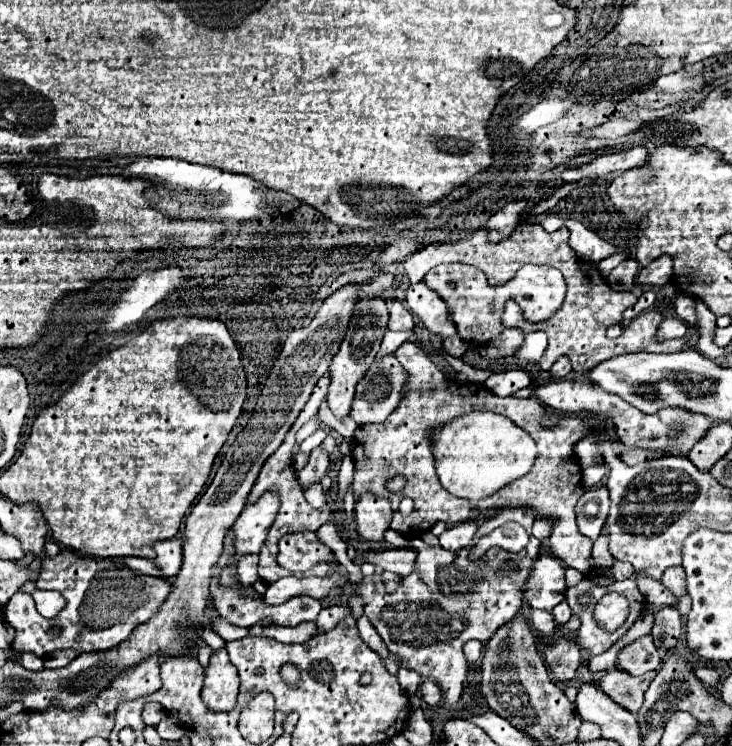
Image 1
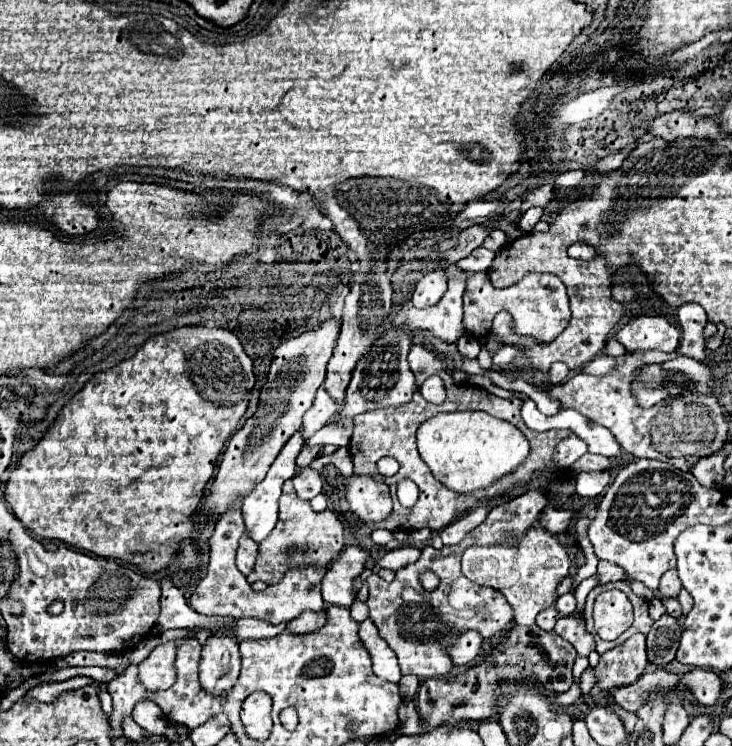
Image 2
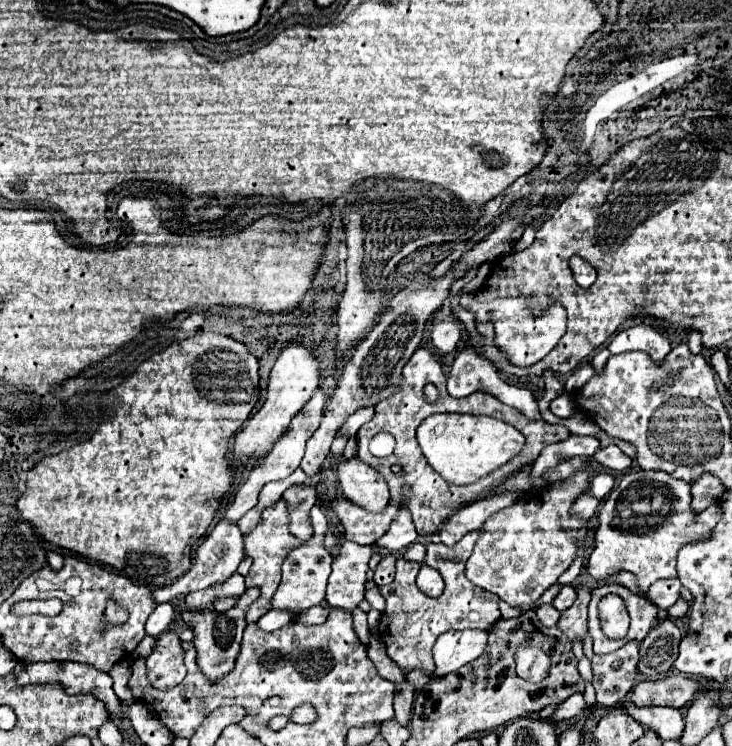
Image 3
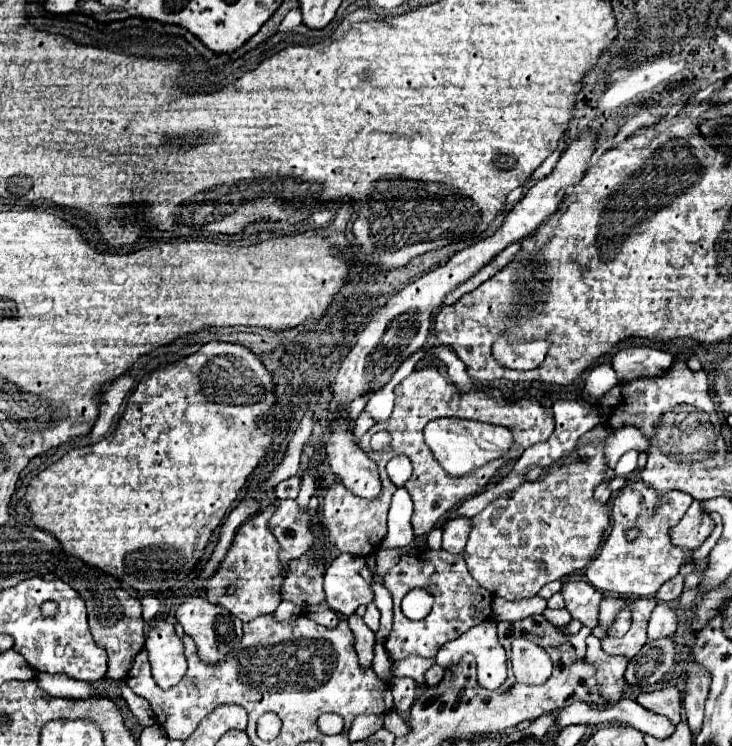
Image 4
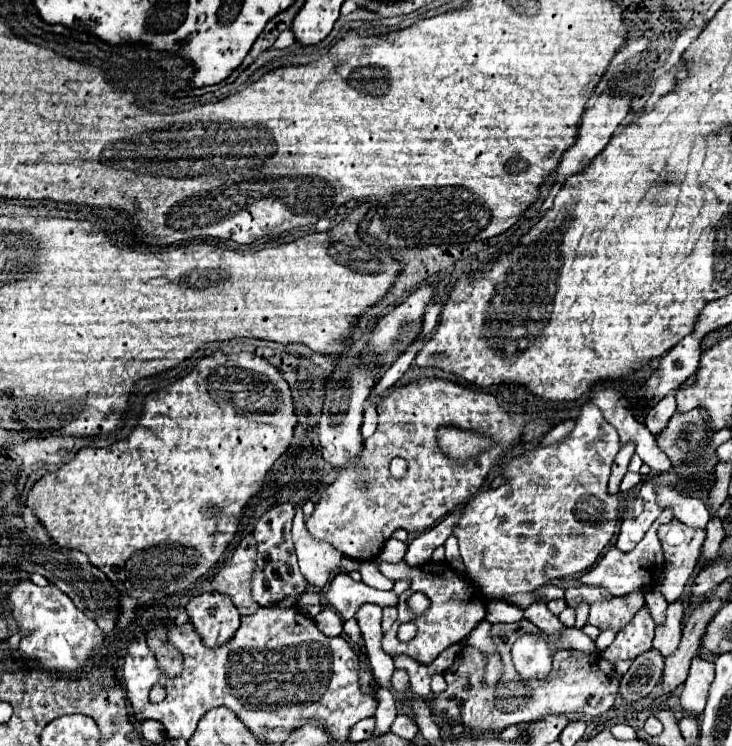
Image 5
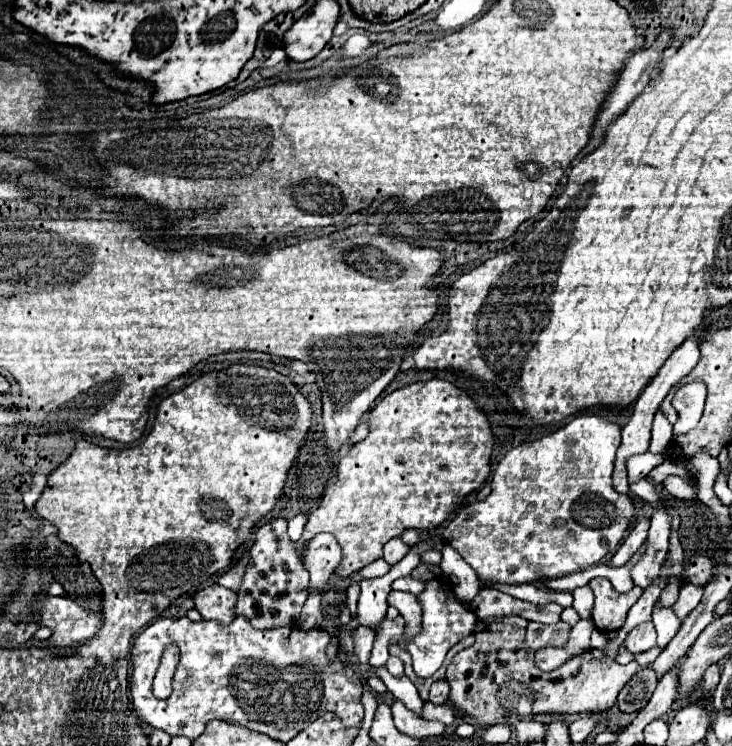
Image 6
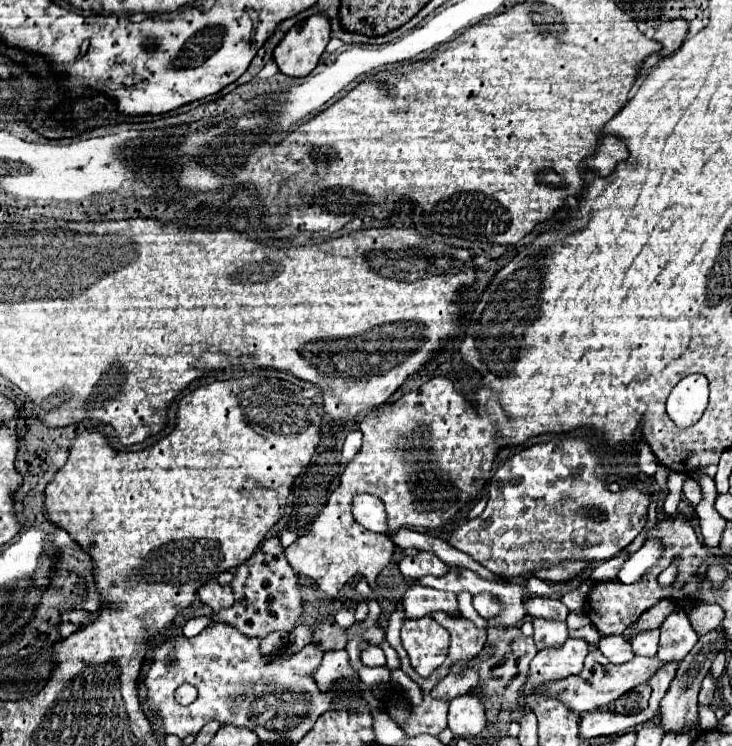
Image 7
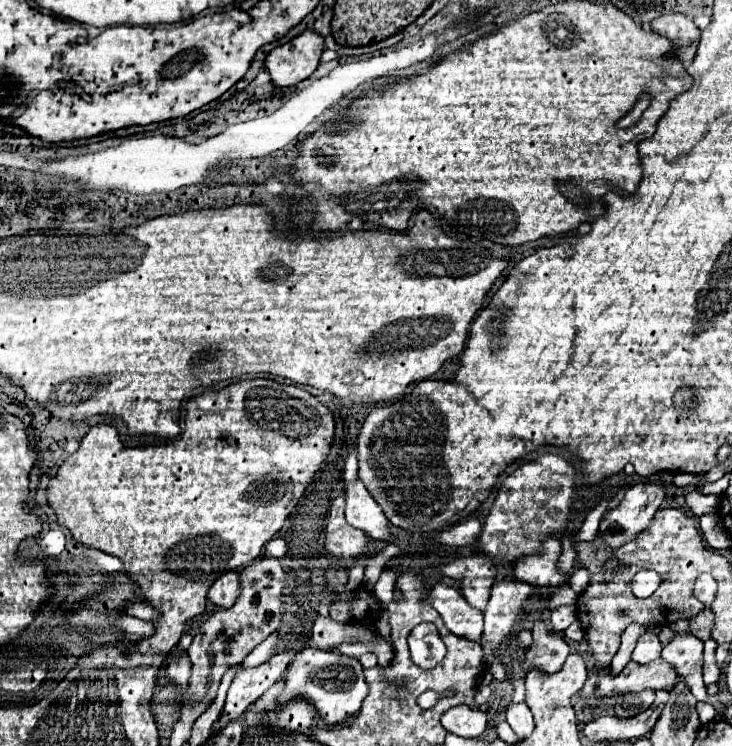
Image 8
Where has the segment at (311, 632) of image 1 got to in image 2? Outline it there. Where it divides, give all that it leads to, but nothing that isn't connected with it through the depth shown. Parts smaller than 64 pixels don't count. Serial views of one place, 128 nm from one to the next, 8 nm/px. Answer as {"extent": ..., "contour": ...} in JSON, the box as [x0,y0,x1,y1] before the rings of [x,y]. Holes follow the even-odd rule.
{"extent":[288,610,326,634],"contour":[[[324,610],[320,612],[302,612],[298,618],[290,620],[288,622],[288,630],[294,632],[294,634],[306,634],[306,632],[312,632],[312,630],[318,630],[322,624],[326,622],[326,614]]]}

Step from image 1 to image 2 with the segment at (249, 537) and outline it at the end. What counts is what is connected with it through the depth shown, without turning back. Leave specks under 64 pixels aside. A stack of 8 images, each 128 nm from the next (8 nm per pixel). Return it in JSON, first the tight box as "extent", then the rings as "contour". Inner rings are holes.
{"extent":[242,434,302,542],"contour":[[[294,434],[294,438],[290,438],[290,442],[286,442],[286,446],[280,450],[278,458],[274,460],[274,464],[270,466],[266,478],[244,498],[244,506],[242,506],[242,514],[244,514],[244,522],[246,522],[246,532],[250,534],[250,538],[254,542],[262,542],[276,526],[278,520],[278,498],[282,494],[282,484],[286,478],[294,476],[294,468],[296,468],[296,456],[302,448],[302,434]]]}

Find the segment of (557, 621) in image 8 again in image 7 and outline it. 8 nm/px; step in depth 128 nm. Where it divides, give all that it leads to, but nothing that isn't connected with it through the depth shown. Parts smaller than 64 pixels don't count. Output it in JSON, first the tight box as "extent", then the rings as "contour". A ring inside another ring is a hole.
{"extent":[524,598,570,620],"contour":[[[530,598],[524,602],[530,618],[546,620],[566,620],[570,610],[558,598]]]}

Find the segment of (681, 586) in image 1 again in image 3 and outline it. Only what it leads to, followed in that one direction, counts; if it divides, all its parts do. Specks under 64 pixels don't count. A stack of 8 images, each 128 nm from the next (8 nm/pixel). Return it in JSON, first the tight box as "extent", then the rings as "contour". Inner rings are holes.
{"extent":[648,578,680,608],"contour":[[[669,578],[660,579],[658,582],[654,582],[648,590],[648,598],[650,602],[654,602],[658,608],[670,608],[678,598],[680,598],[680,584],[679,579]]]}

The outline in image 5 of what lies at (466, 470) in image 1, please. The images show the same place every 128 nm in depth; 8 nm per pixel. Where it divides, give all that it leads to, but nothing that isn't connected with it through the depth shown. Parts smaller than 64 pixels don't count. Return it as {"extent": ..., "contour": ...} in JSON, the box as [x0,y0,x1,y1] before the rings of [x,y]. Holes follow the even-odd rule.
{"extent":[438,428,490,460],"contour":[[[442,428],[438,430],[438,444],[440,448],[454,460],[466,460],[472,458],[476,454],[480,454],[482,450],[490,448],[490,438],[474,434],[474,432],[464,432],[458,428]]]}

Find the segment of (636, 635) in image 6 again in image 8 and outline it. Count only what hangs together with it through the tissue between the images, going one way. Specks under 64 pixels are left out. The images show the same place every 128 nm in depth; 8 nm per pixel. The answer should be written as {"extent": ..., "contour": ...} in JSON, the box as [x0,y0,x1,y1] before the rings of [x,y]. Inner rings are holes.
{"extent":[632,632,662,664],"contour":[[[646,632],[646,634],[642,634],[638,638],[636,648],[632,652],[632,660],[638,662],[638,664],[648,664],[648,662],[652,662],[652,660],[656,660],[660,656],[660,650],[662,650],[662,646],[660,646],[658,636]]]}

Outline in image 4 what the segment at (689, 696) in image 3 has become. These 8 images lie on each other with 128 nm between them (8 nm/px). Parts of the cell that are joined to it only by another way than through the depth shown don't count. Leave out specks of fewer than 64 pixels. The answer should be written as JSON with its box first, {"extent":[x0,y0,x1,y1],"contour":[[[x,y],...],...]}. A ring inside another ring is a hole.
{"extent":[636,686,680,726],"contour":[[[666,686],[652,694],[640,694],[636,702],[646,710],[652,710],[656,714],[670,718],[674,726],[680,722],[680,692],[674,686]]]}

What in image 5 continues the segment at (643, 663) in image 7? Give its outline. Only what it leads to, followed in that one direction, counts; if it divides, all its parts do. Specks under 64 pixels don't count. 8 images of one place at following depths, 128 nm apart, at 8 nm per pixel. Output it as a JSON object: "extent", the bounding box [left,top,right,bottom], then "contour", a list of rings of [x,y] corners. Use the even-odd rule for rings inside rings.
{"extent":[432,620,618,730],"contour":[[[522,620],[516,624],[494,624],[492,638],[496,650],[502,658],[502,678],[498,686],[484,684],[484,666],[486,656],[472,646],[464,646],[456,656],[454,664],[444,672],[446,678],[446,692],[442,692],[432,706],[440,706],[442,712],[452,712],[452,720],[462,722],[466,728],[480,728],[480,730],[504,730],[512,724],[530,724],[548,714],[568,714],[580,712],[586,716],[598,716],[608,712],[614,706],[618,696],[618,672],[616,668],[602,660],[600,654],[582,654],[578,650],[558,650],[554,654],[552,670],[542,680],[524,680],[514,670],[510,648],[514,640],[526,632],[534,632],[536,626]],[[452,696],[452,700],[448,698]],[[452,706],[452,710],[450,710]]]}

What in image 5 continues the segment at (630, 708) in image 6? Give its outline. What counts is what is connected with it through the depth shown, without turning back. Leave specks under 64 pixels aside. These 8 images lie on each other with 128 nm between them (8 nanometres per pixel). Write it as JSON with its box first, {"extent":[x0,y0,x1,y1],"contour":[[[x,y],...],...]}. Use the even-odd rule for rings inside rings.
{"extent":[620,650,664,704],"contour":[[[648,650],[640,654],[630,670],[620,680],[620,696],[632,704],[646,698],[656,684],[660,684],[664,670],[664,656],[658,650]]]}

